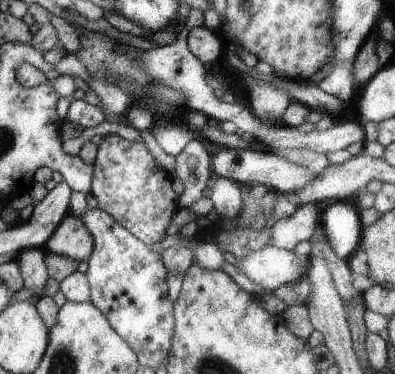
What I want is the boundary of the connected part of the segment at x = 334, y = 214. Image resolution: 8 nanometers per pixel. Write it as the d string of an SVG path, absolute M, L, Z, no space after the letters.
M342 200L328 206L320 216L327 243L339 259L349 261L361 244L360 209Z

